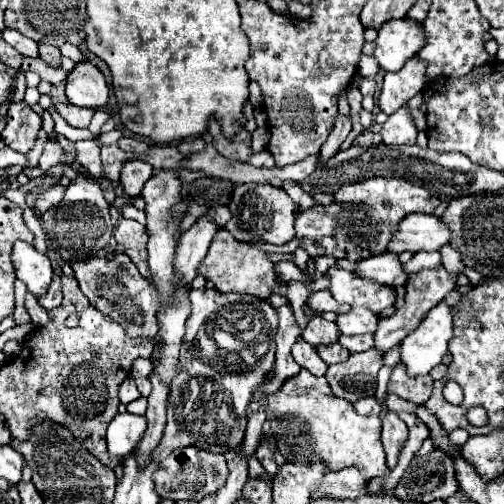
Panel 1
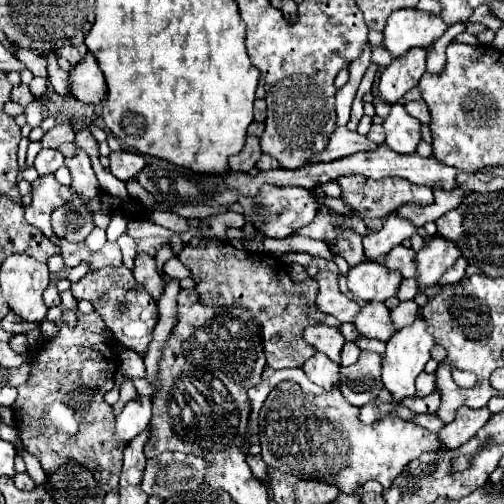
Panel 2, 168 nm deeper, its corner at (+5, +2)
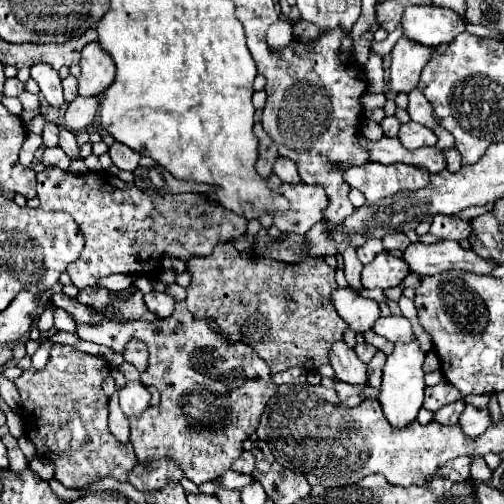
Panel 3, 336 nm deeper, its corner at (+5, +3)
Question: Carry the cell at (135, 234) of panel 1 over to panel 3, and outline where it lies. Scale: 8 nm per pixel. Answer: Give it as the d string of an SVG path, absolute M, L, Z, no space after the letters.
M164 291L144 293L144 301L146 301L146 307L152 313L156 313L160 319L168 317L174 311L174 299L168 293L164 293Z

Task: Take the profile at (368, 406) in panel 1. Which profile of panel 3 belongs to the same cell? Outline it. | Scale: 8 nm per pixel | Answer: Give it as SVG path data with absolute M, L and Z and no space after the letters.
M442 379L438 385L426 387L424 407L426 407L428 411L436 413L440 407L444 407L444 405L448 405L448 403L452 403L452 401L458 401L458 397L460 397L460 393L458 393L452 385L448 385L448 381Z

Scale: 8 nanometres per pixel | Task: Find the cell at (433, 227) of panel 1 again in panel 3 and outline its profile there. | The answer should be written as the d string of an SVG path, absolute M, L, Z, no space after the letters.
M370 237L360 249L358 249L358 259L366 265L370 263L378 253L384 251L384 245L382 245L382 239L376 239L376 237Z

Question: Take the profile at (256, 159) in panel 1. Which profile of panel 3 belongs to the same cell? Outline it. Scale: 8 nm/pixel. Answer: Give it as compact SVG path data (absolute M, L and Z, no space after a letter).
M278 157L274 163L274 173L280 177L282 183L300 183L296 165L292 161L288 161L286 157Z

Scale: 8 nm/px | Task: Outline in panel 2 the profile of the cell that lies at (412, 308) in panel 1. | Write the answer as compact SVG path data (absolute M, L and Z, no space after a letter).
M434 234L428 240L424 240L424 248L418 252L418 292L424 292L426 286L436 286L440 276L456 262L460 256L458 244Z

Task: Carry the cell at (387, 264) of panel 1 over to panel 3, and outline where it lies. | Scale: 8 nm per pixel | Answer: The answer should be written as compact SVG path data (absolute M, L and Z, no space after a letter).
M440 241L434 245L412 243L404 249L402 259L408 263L412 273L436 275L448 269L474 271L478 275L488 275L496 263L482 259L474 251L466 251L456 241Z

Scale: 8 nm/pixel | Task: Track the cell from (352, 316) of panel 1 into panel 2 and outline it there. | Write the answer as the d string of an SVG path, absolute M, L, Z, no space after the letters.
M370 302L368 306L364 306L360 314L356 316L354 326L358 328L362 336L376 338L382 342L388 342L392 334L396 332L392 318L390 318L390 310L382 302L374 302L374 304Z

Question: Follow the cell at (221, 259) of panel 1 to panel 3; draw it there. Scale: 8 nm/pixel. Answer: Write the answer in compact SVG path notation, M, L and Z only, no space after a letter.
M218 243L212 255L196 255L188 259L186 271L192 277L192 283L186 289L186 303L194 317L204 317L212 327L216 327L216 331L224 331L228 339L244 341L254 347L254 351L272 369L272 375L290 367L314 371L316 367L326 365L330 345L340 341L344 329L348 327L330 303L330 293L338 287L334 281L334 269L320 257L300 263L284 263L260 255L242 257L232 243Z

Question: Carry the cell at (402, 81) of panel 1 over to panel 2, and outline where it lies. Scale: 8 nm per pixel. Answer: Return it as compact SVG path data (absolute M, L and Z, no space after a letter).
M412 48L404 56L392 60L388 68L380 74L378 92L388 104L396 104L410 88L418 86L418 80L426 72L426 50Z

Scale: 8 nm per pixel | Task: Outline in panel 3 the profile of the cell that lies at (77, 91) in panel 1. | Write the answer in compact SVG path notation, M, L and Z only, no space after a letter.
M88 43L82 49L80 67L82 75L78 77L78 93L84 97L102 95L116 79L116 67L112 59L100 49L98 43Z

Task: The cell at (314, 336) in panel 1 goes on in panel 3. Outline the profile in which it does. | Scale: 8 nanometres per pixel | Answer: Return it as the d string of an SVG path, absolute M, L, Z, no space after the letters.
M344 341L332 343L328 357L336 373L336 379L350 385L366 385L366 365L356 357L356 353Z

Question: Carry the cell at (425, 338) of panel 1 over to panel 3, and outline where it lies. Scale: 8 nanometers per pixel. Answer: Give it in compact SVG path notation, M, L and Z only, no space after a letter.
M414 337L412 343L396 343L394 351L388 355L388 361L384 365L384 377L382 377L382 387L380 387L380 405L384 409L386 419L394 427L404 427L412 423L422 407L424 399L424 351L420 349L420 341Z

